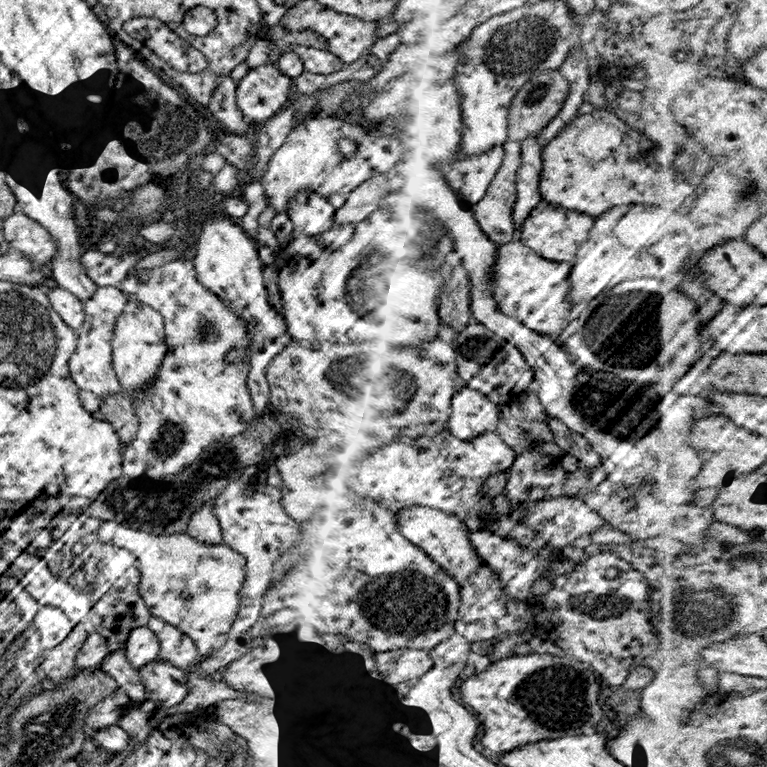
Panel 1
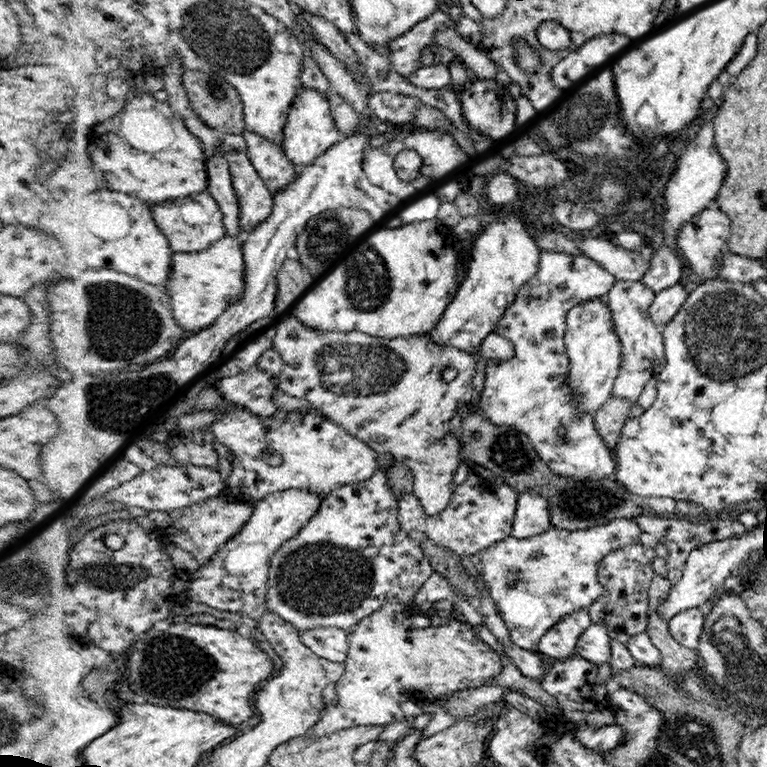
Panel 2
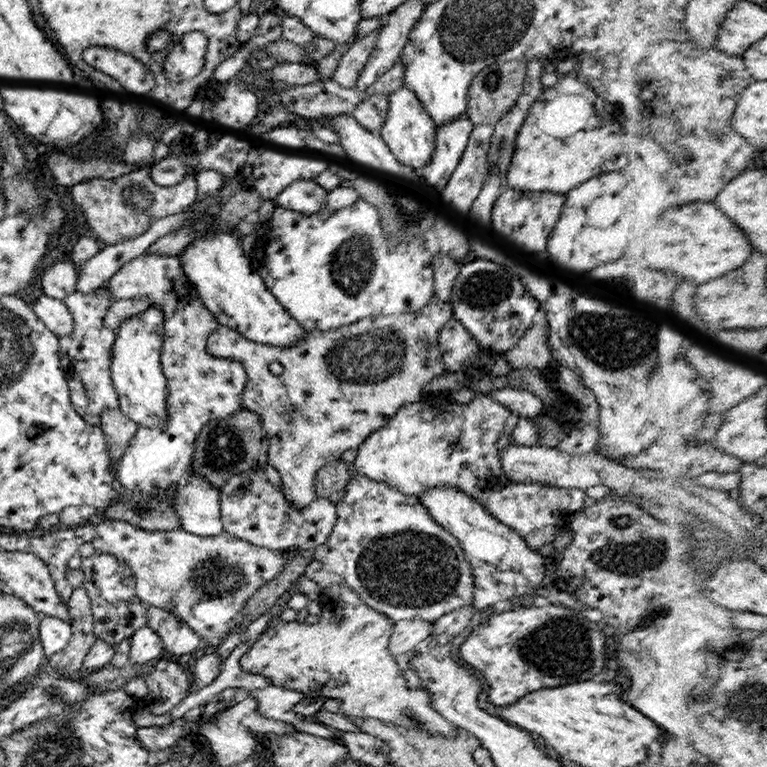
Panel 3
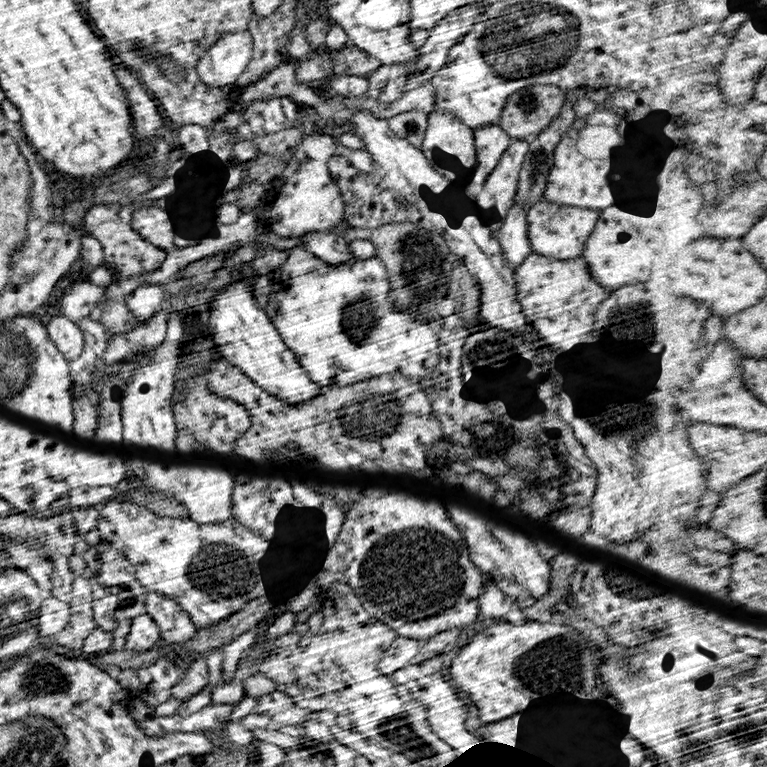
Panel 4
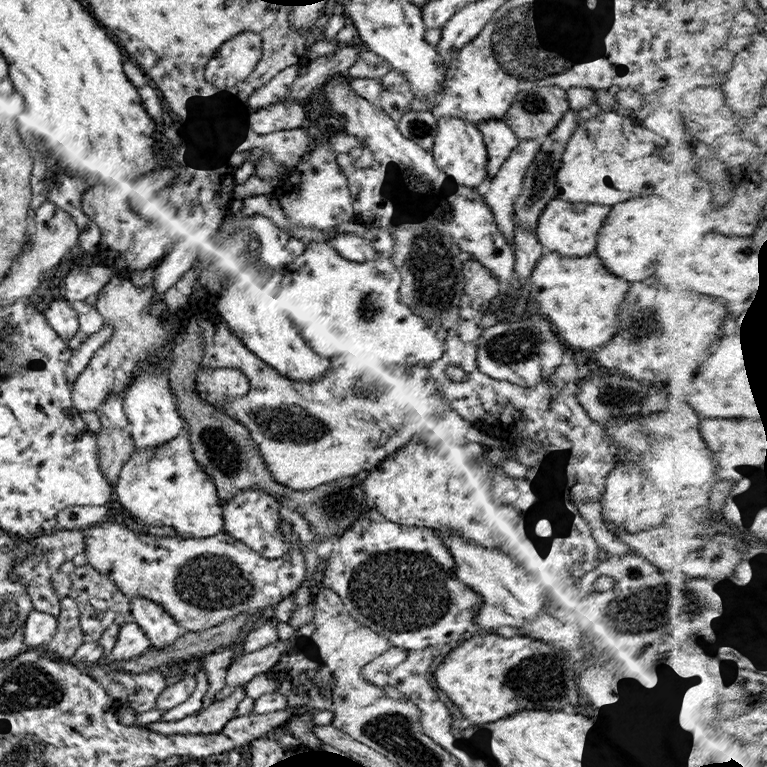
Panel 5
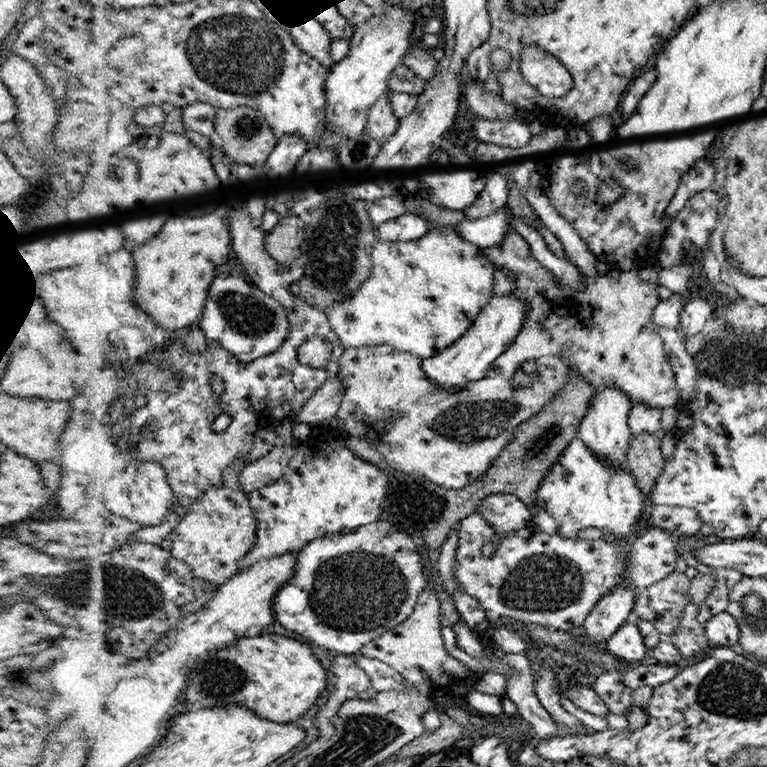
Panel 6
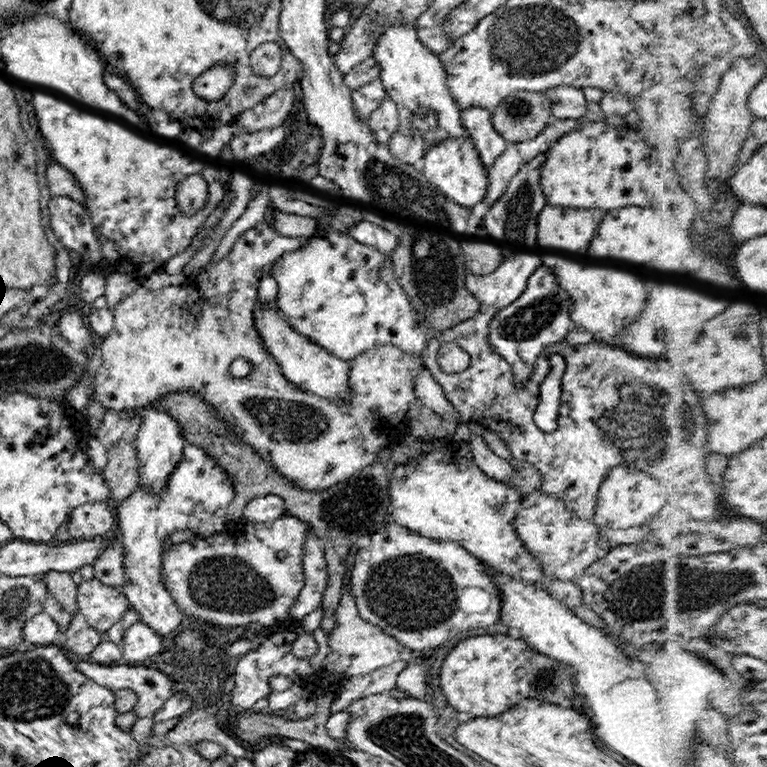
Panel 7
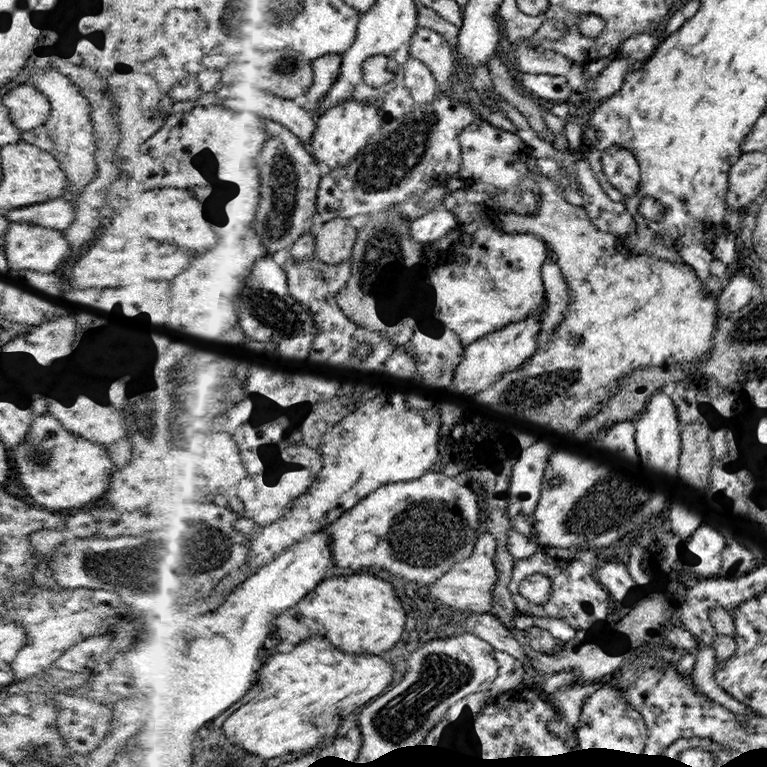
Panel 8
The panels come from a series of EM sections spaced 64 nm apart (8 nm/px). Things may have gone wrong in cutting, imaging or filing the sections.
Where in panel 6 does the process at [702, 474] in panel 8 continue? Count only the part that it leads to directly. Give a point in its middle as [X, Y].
[645, 456]

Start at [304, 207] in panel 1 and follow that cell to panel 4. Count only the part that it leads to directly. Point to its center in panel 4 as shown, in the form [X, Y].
[333, 249]

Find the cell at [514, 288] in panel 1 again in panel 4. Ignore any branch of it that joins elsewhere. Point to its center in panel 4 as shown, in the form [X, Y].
[555, 299]

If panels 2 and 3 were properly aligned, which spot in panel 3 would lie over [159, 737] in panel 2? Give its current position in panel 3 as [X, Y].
[583, 718]

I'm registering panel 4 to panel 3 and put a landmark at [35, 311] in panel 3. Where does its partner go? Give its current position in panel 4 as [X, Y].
[46, 329]

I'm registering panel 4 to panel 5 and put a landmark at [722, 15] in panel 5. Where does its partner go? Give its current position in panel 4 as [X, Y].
[714, 14]

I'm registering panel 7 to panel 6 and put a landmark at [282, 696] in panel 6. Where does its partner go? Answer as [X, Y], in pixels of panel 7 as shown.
[484, 698]

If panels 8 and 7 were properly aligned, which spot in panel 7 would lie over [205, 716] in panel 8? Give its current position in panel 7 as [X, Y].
[640, 761]

